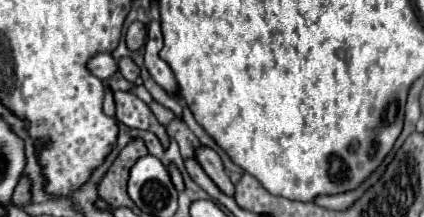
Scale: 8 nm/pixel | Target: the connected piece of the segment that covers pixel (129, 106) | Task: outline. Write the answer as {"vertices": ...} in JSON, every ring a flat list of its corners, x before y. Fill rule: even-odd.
{"vertices":[[114,91,114,103,116,103,116,119,122,121,129,128,154,131,163,146,169,146,169,136,166,129,160,125,154,117,152,111,140,98,126,91],[118,95,122,97,118,103]]}

